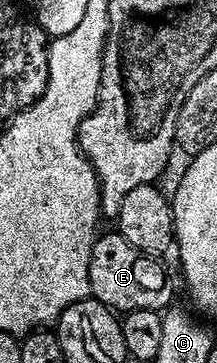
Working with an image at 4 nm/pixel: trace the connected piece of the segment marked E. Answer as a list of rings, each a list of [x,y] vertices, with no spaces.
[[[118,231],[96,236],[89,259],[91,297],[112,311],[133,309],[166,310],[172,304],[171,281],[160,262],[146,253],[138,253]]]

